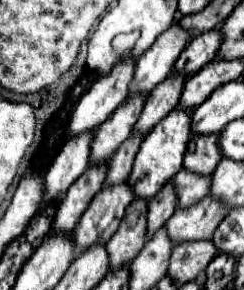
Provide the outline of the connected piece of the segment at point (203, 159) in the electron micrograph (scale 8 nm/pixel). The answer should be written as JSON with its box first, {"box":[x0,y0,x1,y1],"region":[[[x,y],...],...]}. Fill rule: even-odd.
{"box":[183,135,221,175],"region":[[[211,135],[209,139],[189,139],[183,167],[197,175],[211,175],[221,161],[221,151],[217,151],[219,135]]]}

